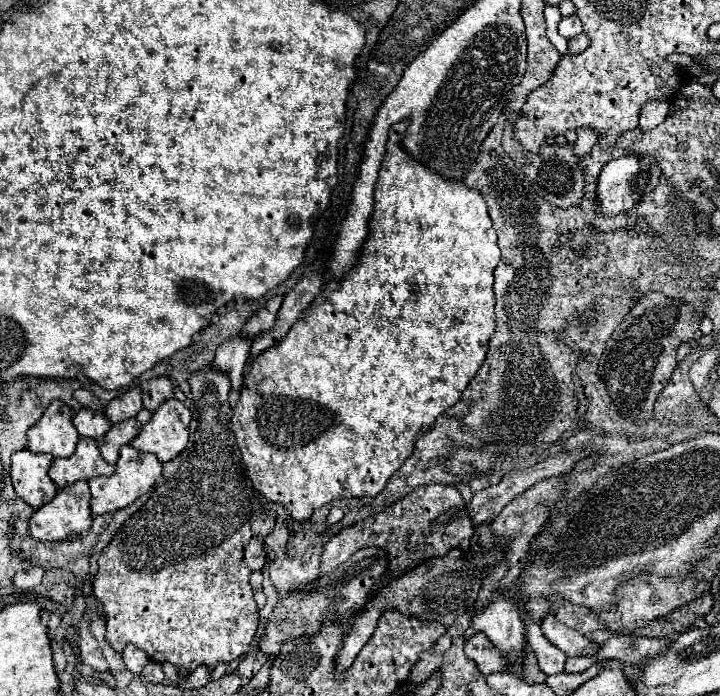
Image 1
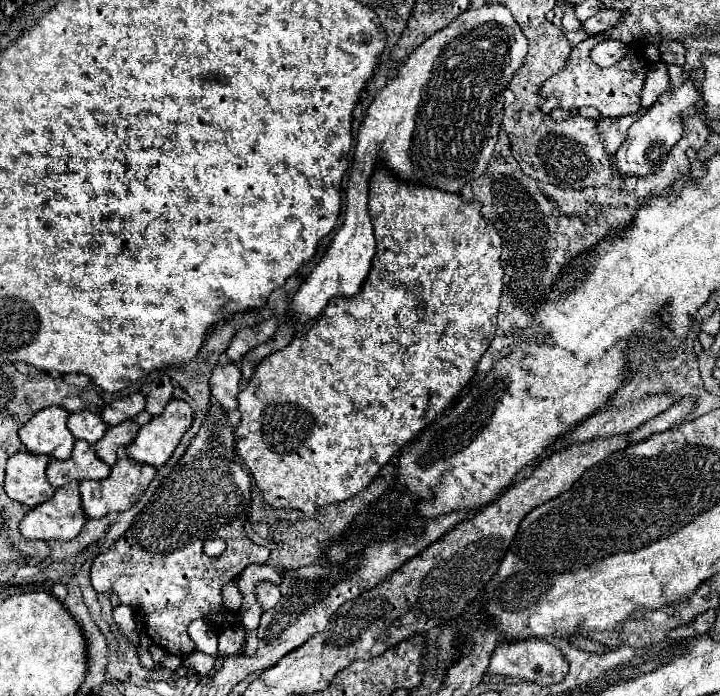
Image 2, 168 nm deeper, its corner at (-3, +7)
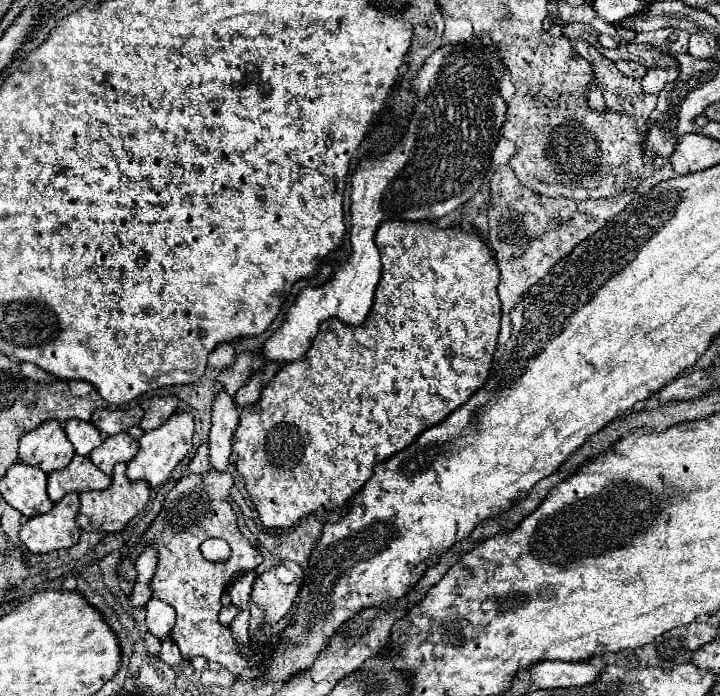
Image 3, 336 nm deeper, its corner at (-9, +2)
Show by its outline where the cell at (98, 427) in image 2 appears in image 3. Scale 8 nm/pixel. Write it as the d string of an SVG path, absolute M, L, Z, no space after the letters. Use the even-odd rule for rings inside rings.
M70 419L64 423L64 431L78 455L90 455L92 449L102 445L102 435L96 431L96 427L92 427L90 421Z

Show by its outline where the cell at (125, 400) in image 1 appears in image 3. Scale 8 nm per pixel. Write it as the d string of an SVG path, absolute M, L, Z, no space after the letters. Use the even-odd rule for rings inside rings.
M140 405L128 407L128 409L98 409L92 415L92 423L106 435L116 435L138 425L142 415L144 411Z

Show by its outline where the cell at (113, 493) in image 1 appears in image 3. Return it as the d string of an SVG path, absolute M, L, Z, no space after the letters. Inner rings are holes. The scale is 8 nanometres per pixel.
M118 463L114 467L112 485L104 491L86 491L80 493L80 513L78 513L78 525L84 531L102 531L102 533L116 533L122 531L128 521L144 509L144 505L150 499L150 487L144 481L130 481L126 477L126 463Z

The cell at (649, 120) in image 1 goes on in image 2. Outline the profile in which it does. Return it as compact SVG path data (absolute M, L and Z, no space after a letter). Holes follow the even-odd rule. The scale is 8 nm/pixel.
M656 62L650 66L650 70L646 72L646 80L644 80L644 88L640 92L640 100L642 100L642 108L650 108L660 94L664 94L670 88L670 78L668 78L668 68L664 62Z

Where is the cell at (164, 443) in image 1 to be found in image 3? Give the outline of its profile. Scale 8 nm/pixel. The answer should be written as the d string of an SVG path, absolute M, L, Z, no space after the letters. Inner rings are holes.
M174 413L162 427L158 427L154 431L146 431L144 437L138 441L140 449L138 449L136 457L128 463L128 469L126 469L128 479L146 479L152 487L168 481L172 469L190 451L192 435L194 435L194 417L190 413Z

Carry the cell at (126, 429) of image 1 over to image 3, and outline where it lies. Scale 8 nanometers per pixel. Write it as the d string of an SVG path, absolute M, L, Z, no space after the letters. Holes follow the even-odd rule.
M128 433L106 437L100 447L90 453L92 463L106 475L112 475L112 469L120 461L130 461L138 453L138 441Z

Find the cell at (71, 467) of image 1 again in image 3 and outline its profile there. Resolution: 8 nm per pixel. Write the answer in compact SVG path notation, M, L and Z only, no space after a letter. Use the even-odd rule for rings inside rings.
M74 455L70 465L60 471L52 471L48 475L48 497L52 501L60 501L66 493L82 493L90 489L106 489L110 487L112 479L104 475L92 461L90 457L80 457Z

